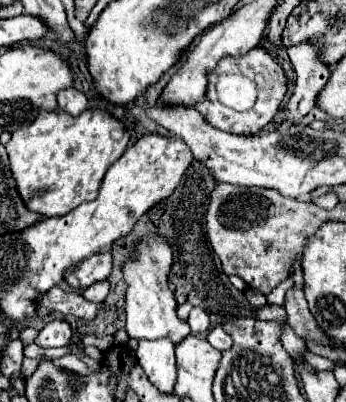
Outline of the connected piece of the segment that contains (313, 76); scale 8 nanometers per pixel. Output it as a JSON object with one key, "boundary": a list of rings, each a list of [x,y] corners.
{"boundary":[[[308,42],[288,48],[288,58],[296,70],[296,86],[290,96],[284,114],[276,118],[276,124],[292,124],[306,116],[316,106],[316,90],[328,82],[328,66],[316,58],[316,48]]]}

